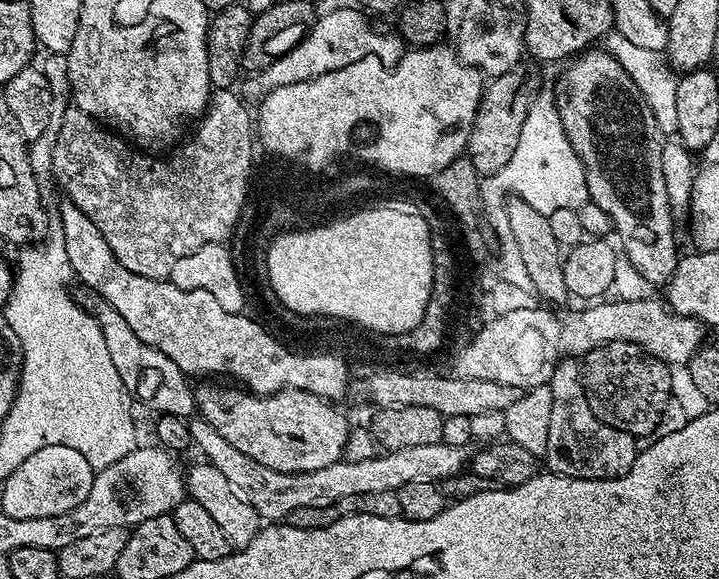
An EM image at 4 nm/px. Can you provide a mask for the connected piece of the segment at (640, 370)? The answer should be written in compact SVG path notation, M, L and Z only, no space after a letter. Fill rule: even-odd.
M625 340L600 344L584 354L581 380L590 410L600 422L637 438L651 437L665 417L671 399L671 367L637 344Z

